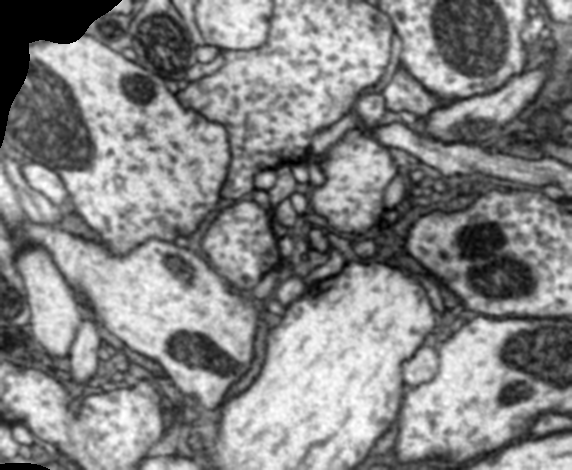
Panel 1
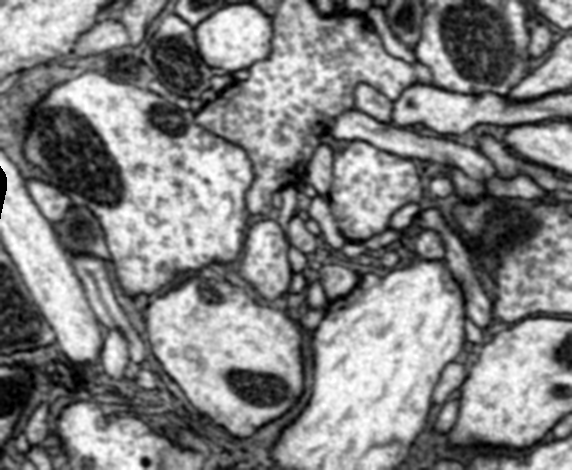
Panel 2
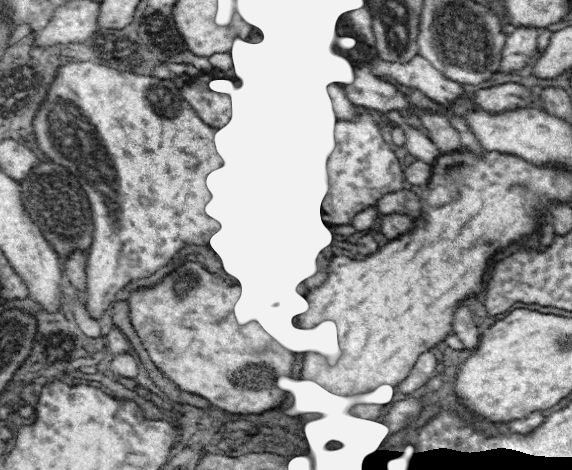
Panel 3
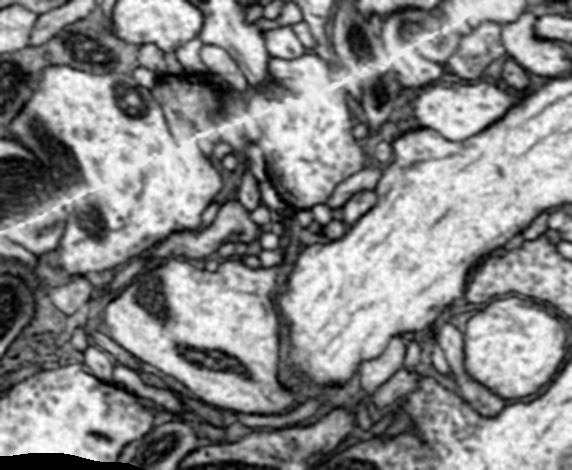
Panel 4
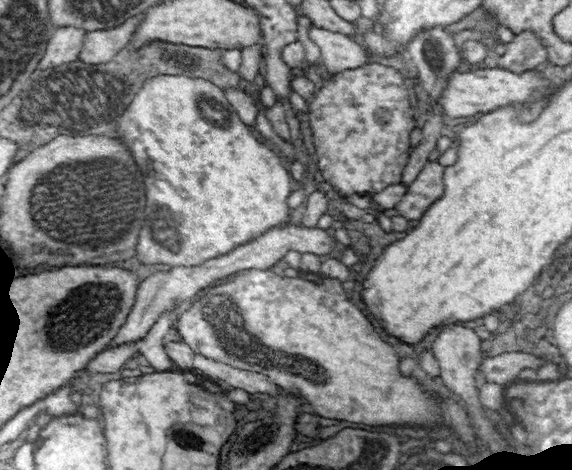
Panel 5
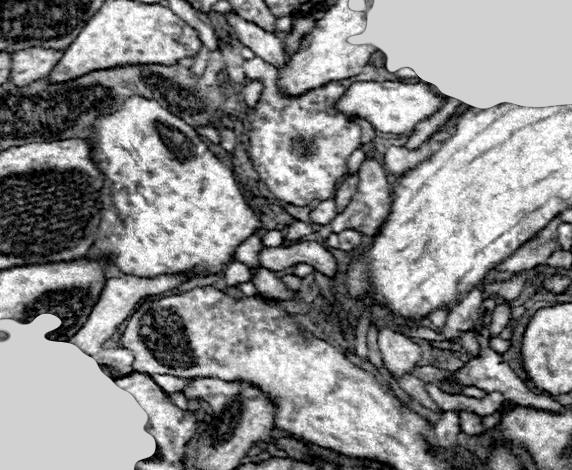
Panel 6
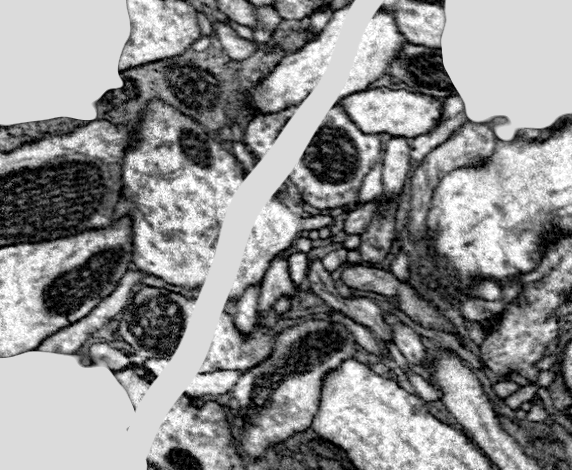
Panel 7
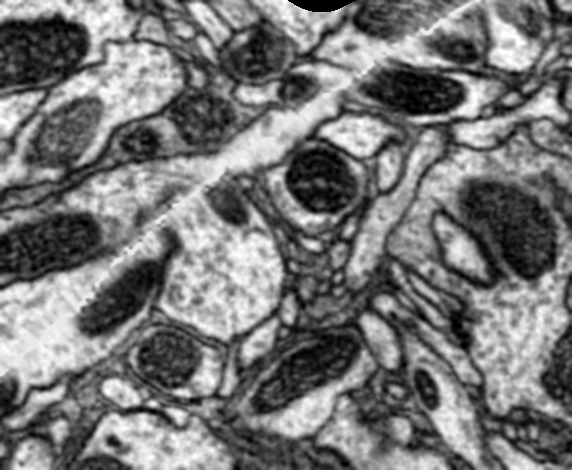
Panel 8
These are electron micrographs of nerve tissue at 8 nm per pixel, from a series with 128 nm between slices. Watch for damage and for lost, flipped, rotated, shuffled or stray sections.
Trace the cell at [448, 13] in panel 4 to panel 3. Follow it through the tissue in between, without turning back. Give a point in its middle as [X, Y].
[538, 9]

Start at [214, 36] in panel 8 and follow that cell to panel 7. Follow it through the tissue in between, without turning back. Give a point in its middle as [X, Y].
[237, 10]

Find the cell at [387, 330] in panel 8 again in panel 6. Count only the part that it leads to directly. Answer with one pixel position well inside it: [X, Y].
[400, 356]

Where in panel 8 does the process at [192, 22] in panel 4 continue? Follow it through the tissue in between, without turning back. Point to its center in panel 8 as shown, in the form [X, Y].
[139, 79]

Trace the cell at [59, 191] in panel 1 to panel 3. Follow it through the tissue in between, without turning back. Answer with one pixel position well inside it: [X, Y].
[18, 161]

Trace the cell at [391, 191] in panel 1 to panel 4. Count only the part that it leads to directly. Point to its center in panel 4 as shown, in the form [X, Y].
[323, 215]

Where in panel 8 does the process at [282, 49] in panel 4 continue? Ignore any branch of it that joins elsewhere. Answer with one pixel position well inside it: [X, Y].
[241, 16]

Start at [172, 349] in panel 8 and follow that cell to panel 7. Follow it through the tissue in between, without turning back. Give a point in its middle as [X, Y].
[160, 324]

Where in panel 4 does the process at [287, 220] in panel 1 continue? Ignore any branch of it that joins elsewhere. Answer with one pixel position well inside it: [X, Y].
[233, 225]

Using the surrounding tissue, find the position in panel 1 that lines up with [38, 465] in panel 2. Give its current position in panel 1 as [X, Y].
[5, 435]

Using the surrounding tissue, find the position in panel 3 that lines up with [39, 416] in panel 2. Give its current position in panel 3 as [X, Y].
[9, 386]

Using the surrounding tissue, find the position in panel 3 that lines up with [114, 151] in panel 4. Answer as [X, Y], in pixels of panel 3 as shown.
[155, 157]

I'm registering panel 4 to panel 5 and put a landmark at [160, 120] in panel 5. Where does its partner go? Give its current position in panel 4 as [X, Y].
[86, 118]

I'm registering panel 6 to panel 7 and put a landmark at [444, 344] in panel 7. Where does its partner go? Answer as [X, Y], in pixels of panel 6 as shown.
[420, 331]

